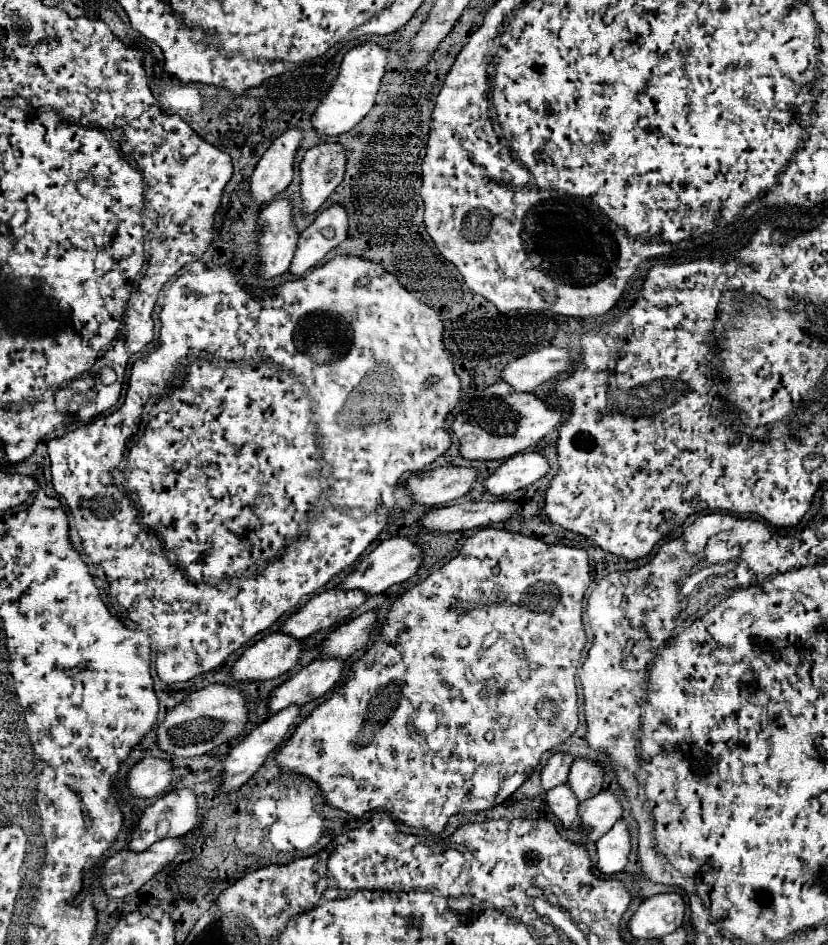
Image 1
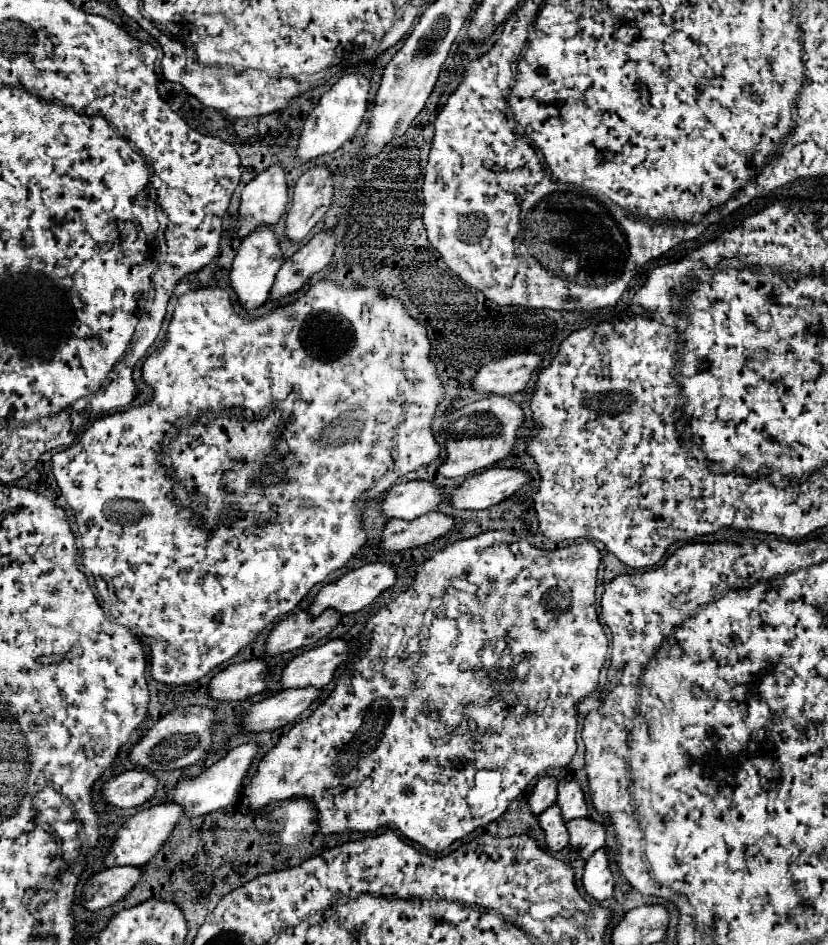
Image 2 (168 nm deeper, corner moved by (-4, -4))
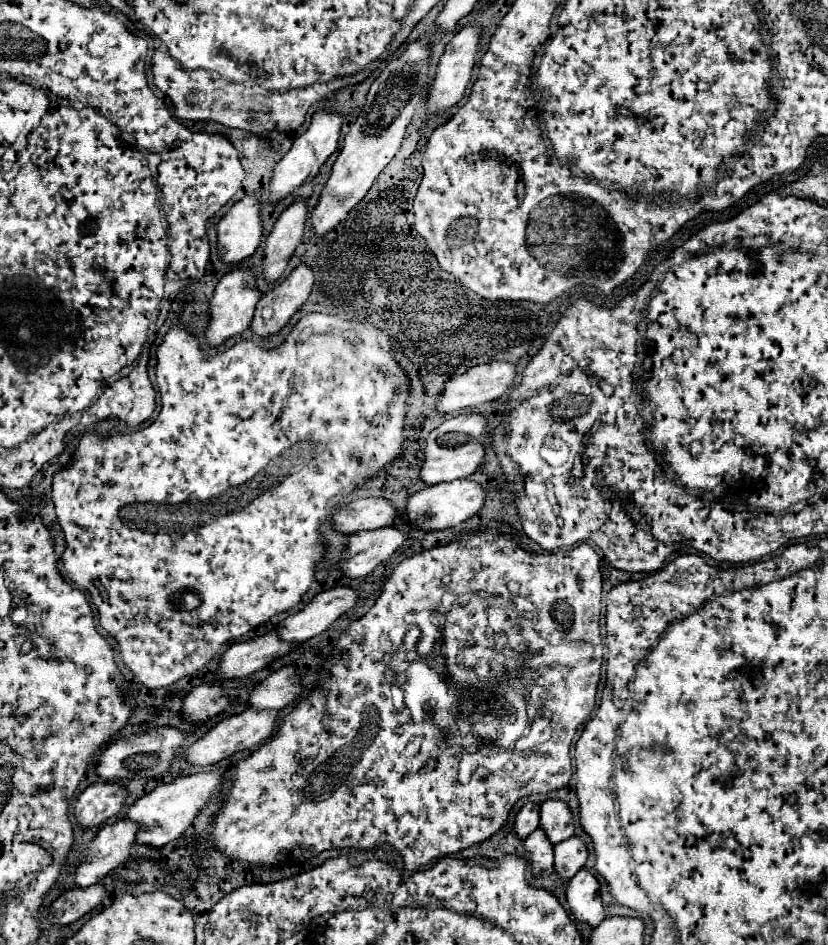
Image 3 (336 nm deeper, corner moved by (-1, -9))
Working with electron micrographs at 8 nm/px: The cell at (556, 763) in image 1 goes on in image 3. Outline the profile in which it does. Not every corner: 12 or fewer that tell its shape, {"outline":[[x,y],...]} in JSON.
{"outline":[[521,807],[515,817],[515,833],[525,841],[539,827],[539,807]]}

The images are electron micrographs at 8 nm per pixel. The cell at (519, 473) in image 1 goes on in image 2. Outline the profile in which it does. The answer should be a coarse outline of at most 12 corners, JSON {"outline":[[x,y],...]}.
{"outline":[[490,468],[452,494],[460,510],[484,510],[528,480],[522,468]]}

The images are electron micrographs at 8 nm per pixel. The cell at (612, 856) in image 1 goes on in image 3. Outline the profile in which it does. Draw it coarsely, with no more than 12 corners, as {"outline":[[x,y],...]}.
{"outline":[[587,869],[569,881],[565,897],[575,921],[605,919],[599,881]]}

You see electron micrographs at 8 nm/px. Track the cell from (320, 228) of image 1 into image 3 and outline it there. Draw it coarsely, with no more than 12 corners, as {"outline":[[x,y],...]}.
{"outline":[[307,265],[259,299],[251,331],[277,335],[305,305]]}

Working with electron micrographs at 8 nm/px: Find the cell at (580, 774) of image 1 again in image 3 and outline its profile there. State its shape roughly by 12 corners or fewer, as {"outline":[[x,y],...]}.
{"outline":[[559,799],[543,801],[539,827],[553,845],[569,839],[571,809]]}

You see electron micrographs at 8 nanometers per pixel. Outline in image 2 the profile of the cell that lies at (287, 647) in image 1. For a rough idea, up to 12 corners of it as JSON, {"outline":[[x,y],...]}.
{"outline":[[264,660],[232,664],[210,680],[210,696],[246,700],[268,688]]}

